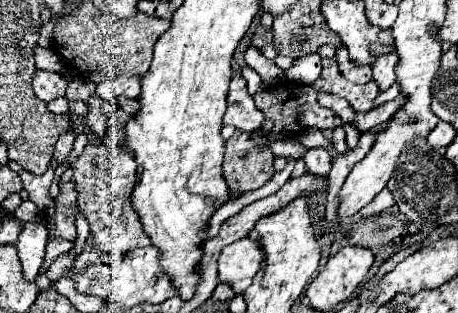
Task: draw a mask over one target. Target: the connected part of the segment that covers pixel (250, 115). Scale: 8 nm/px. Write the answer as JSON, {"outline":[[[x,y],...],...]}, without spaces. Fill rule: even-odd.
{"outline":[[[235,75],[229,85],[227,111],[223,123],[233,125],[239,131],[257,131],[263,123],[263,113],[251,101],[253,97],[247,91],[247,81],[241,75]]]}

